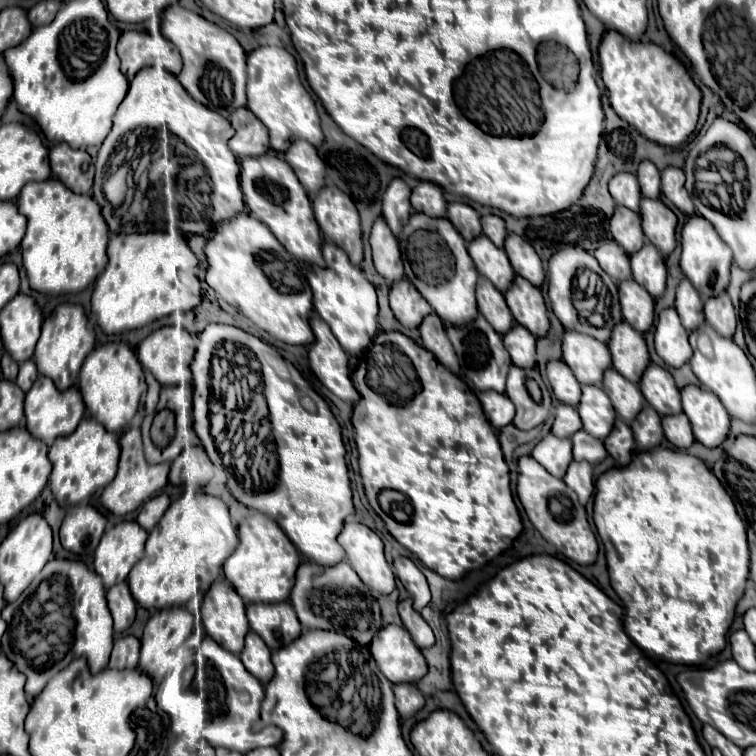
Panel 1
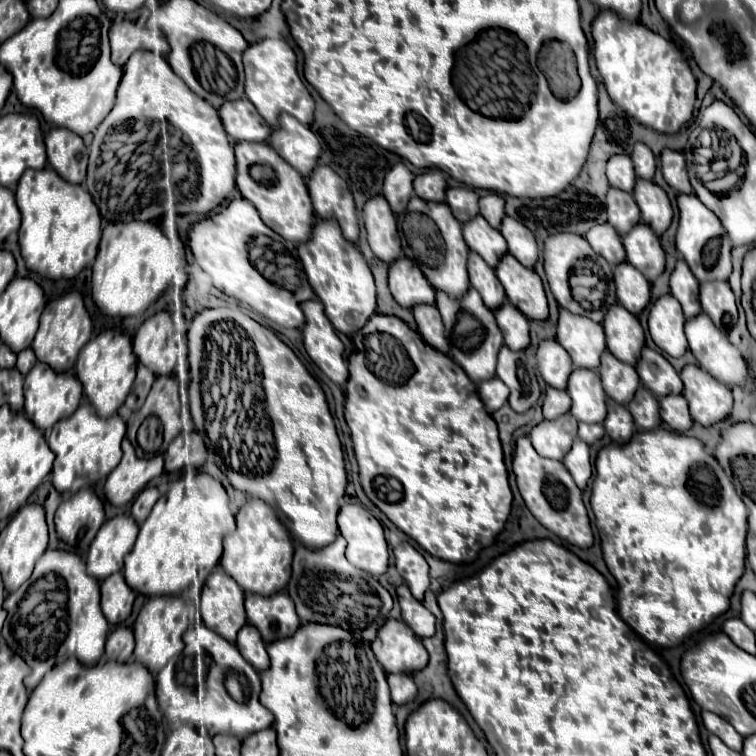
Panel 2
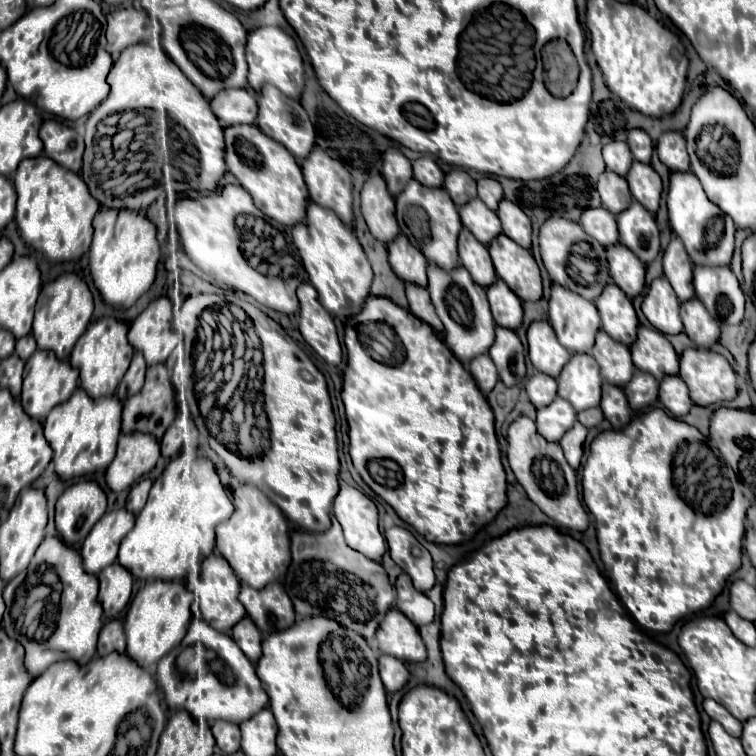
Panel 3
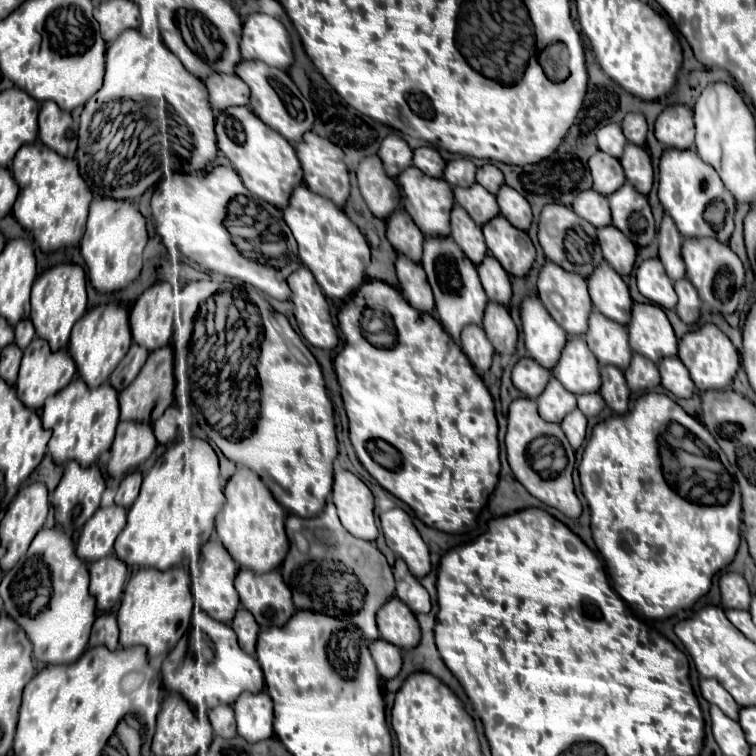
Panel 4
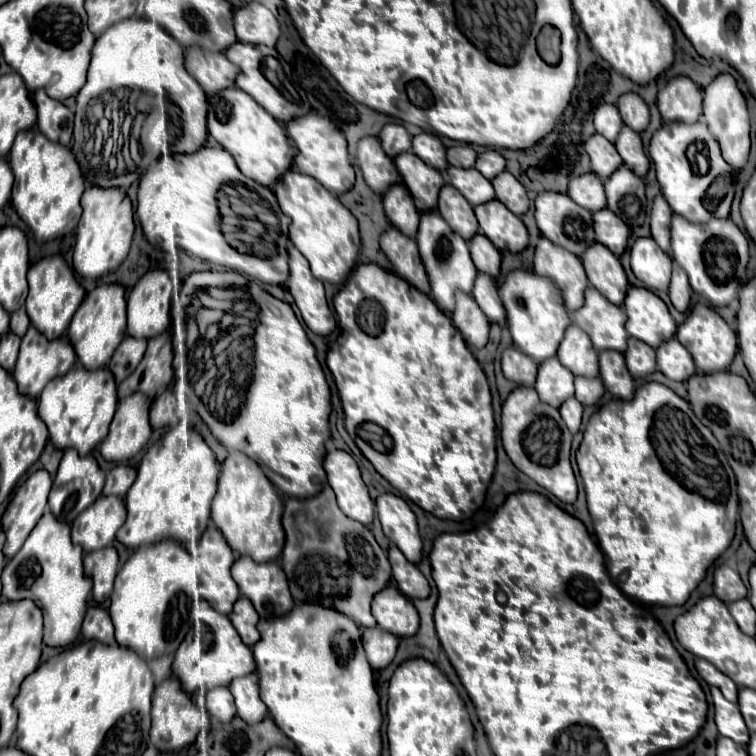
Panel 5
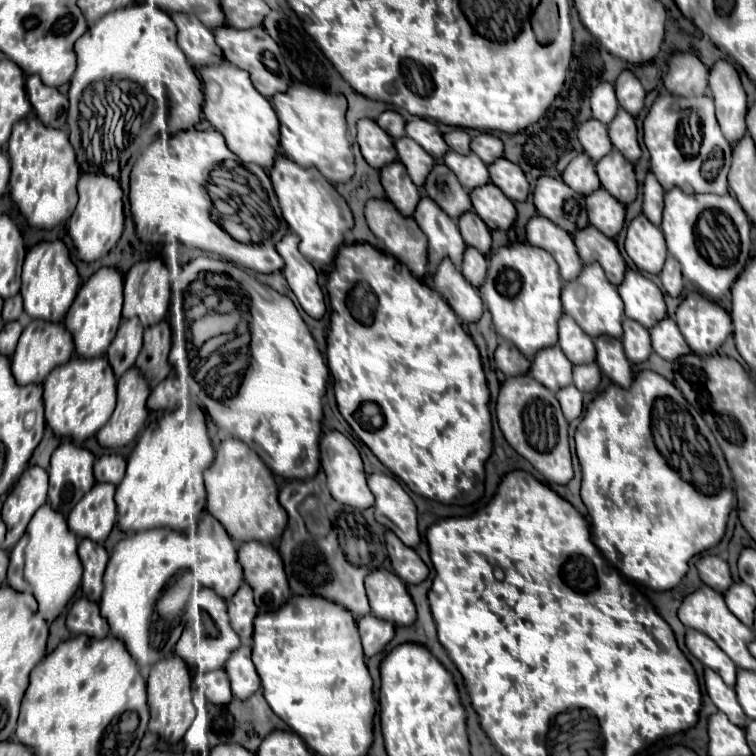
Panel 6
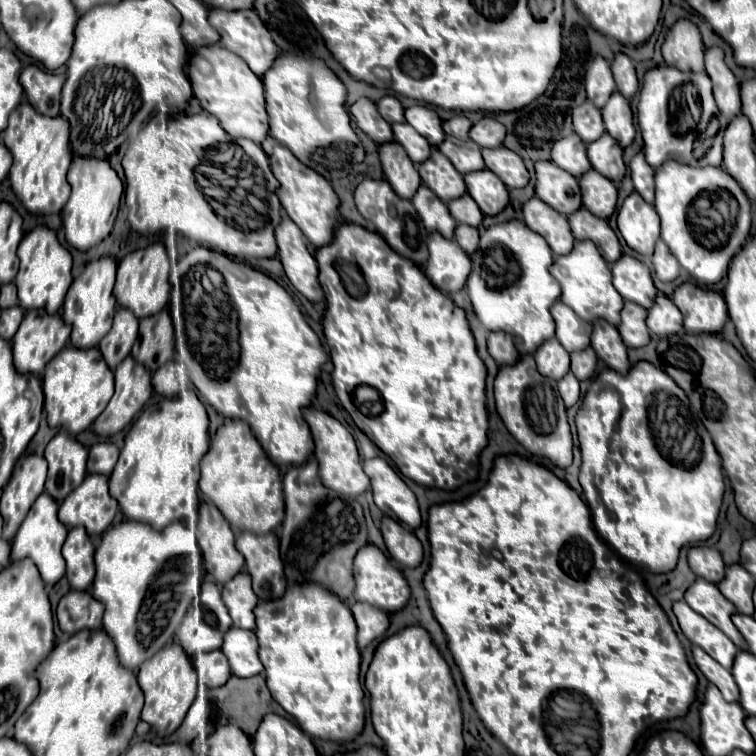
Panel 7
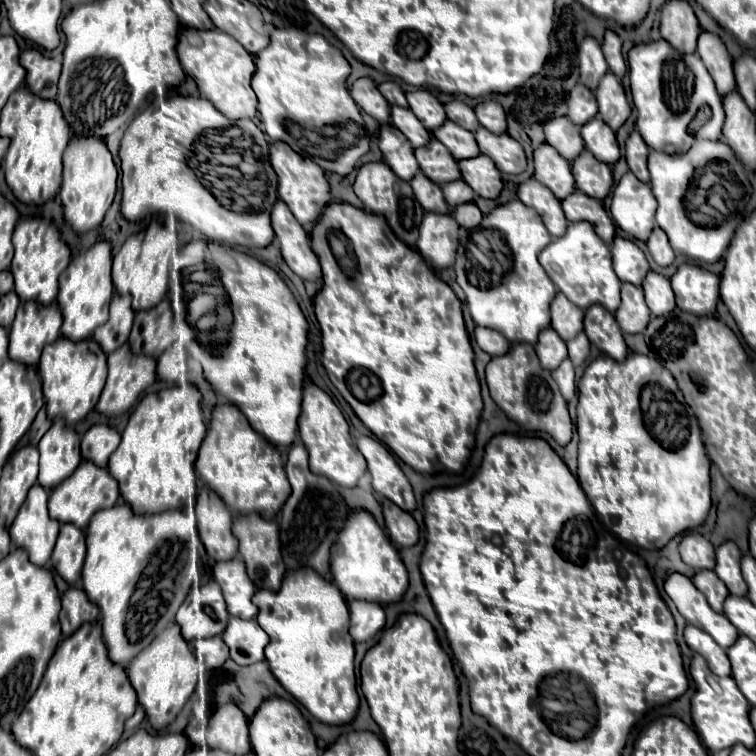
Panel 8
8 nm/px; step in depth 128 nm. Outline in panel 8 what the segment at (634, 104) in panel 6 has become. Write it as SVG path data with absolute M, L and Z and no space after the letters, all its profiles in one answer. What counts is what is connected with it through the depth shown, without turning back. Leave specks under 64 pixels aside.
M606 30L604 40L602 40L602 54L604 54L606 62L608 62L608 68L610 68L618 78L622 78L624 72L626 72L626 62L624 62L622 44L620 44L620 38L618 38L616 32Z

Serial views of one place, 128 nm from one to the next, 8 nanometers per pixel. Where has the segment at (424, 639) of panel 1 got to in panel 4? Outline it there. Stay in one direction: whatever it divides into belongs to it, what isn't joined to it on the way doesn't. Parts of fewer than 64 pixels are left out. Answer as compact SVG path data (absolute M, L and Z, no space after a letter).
M402 558L394 562L394 580L396 580L396 596L416 614L430 612L430 596L428 590L418 582L418 578L408 570Z

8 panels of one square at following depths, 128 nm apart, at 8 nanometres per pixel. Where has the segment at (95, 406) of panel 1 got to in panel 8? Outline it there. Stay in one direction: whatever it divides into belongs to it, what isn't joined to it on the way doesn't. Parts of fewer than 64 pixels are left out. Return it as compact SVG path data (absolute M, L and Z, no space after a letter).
M98 240L86 252L80 252L72 258L68 268L60 274L60 292L58 292L58 306L64 316L62 336L70 340L86 340L92 338L96 326L108 320L108 304L114 294L114 286L110 280L110 264L112 264L112 246L108 240Z

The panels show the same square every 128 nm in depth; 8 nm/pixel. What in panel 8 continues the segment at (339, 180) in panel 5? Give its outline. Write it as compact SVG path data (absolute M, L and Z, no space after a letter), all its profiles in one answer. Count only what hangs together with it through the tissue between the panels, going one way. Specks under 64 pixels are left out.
M270 26L270 44L254 56L254 64L256 64L256 72L252 78L252 90L258 96L258 112L260 112L262 124L268 124L270 120L280 122L280 124L282 120L292 120L304 128L320 130L326 124L354 120L356 124L364 126L360 108L350 96L350 90L346 88L350 64L342 56L342 52L336 46L332 46L324 36L310 34L298 26L288 26L288 28Z

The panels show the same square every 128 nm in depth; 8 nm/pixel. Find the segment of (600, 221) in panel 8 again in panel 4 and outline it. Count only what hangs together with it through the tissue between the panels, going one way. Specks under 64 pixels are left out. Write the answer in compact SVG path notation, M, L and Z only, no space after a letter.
M606 260L594 268L594 272L586 278L586 282L594 308L614 322L628 324L632 310L632 298L628 286Z

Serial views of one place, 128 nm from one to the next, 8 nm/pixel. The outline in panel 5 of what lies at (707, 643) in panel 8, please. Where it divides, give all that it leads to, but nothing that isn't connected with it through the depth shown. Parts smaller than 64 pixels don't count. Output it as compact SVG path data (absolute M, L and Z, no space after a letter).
M712 688L712 702L716 708L716 724L718 724L718 732L722 736L732 738L736 744L746 744L750 738L750 732L744 724L744 716L738 708L738 704L726 700L720 692L720 688Z

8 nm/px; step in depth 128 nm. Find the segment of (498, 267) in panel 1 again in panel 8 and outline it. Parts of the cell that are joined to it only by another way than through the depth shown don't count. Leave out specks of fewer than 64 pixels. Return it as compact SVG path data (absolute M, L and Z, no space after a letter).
M446 120L440 128L436 128L432 132L450 152L456 160L462 160L462 158L468 158L468 156L478 156L480 150L478 150L478 144L474 140L474 134L462 126L458 126L456 122L452 120Z

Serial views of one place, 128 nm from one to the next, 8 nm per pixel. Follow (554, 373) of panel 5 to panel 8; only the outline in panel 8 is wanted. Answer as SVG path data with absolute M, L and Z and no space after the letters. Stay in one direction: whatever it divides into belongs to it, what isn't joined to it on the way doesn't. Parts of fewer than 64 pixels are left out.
M546 328L546 330L540 332L534 350L538 354L540 364L546 370L556 368L560 364L560 360L564 360L568 356L566 354L566 342L558 336L558 332L554 328Z

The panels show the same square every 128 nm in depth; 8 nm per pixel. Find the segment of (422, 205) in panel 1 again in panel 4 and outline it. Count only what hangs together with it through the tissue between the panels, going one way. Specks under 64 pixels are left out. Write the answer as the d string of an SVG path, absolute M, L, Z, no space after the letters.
M420 146L414 150L414 166L432 178L442 178L446 162L434 146Z

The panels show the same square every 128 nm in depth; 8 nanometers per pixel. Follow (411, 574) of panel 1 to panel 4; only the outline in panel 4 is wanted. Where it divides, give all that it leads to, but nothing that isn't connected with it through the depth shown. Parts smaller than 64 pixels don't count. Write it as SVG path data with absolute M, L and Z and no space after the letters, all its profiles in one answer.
M390 508L380 514L380 524L388 548L408 564L416 578L426 576L430 572L428 546L414 528L410 516L402 508Z

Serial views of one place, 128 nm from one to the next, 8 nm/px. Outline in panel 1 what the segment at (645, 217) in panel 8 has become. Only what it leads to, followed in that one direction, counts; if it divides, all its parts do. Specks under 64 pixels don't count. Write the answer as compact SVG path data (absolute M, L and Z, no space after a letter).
M664 308L654 324L654 348L668 364L680 368L692 356L688 330L682 326L676 308Z

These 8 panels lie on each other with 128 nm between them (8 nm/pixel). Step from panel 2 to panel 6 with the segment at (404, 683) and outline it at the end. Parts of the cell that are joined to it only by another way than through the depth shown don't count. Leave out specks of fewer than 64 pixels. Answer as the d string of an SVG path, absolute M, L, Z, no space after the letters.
M366 614L358 618L358 630L364 646L366 658L378 654L394 636L394 624L388 624L388 620L380 620L372 614Z

